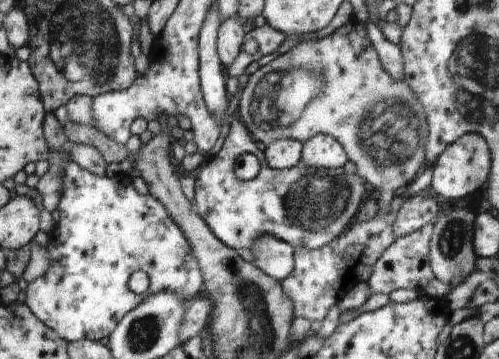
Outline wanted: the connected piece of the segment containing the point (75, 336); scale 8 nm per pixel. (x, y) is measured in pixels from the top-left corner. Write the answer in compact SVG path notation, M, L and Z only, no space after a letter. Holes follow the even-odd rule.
M70 159L69 161L66 161L63 164L63 181L62 181L62 184L63 184L62 194L61 194L60 200L58 201L58 206L57 206L57 209L59 210L60 221L57 222L55 229L51 233L48 234L49 235L49 241L47 242L47 246L45 247L48 251L48 258L50 259L50 264L48 265L48 270L46 270L46 272L44 272L44 274L42 274L42 276L36 277L34 280L32 280L32 282L29 282L28 286L25 290L25 293L26 293L25 303L29 307L31 307L31 311L39 319L41 319L45 324L47 324L49 327L51 327L51 329L53 331L55 331L55 333L57 335L62 336L64 339L67 339L68 343L70 341L77 341L77 340L82 340L82 339L86 339L89 341L99 341L100 338L106 338L106 336L110 336L110 334L112 334L112 332L114 332L115 326L119 324L119 321L122 320L124 317L126 317L127 314L130 313L132 309L136 309L138 306L140 306L140 304L142 302L144 302L144 294L155 295L158 293L163 293L164 291L168 291L171 293L179 294L186 303L189 303L190 301L194 300L194 298L196 298L196 296L199 296L200 294L203 293L203 288L205 287L206 284L204 284L204 282L203 282L203 273L200 270L199 263L197 262L195 257L193 257L191 255L191 245L187 241L186 235L183 233L183 231L180 230L178 223L176 223L175 219L171 215L168 214L166 207L163 205L162 202L160 202L159 199L157 199L155 197L155 195L151 195L150 193L147 193L146 195L140 195L132 186L132 183L131 184L126 184L126 182L121 183L120 181L118 181L118 179L116 179L115 176L109 177L107 174L104 175L103 177L101 177L100 175L92 174L90 171L84 170L83 167L81 167L77 162L74 162L72 159ZM137 270L143 270L149 276L148 289L145 293L143 293L141 295L135 294L128 287L128 280L130 280L130 276L132 276L132 273L136 272Z

